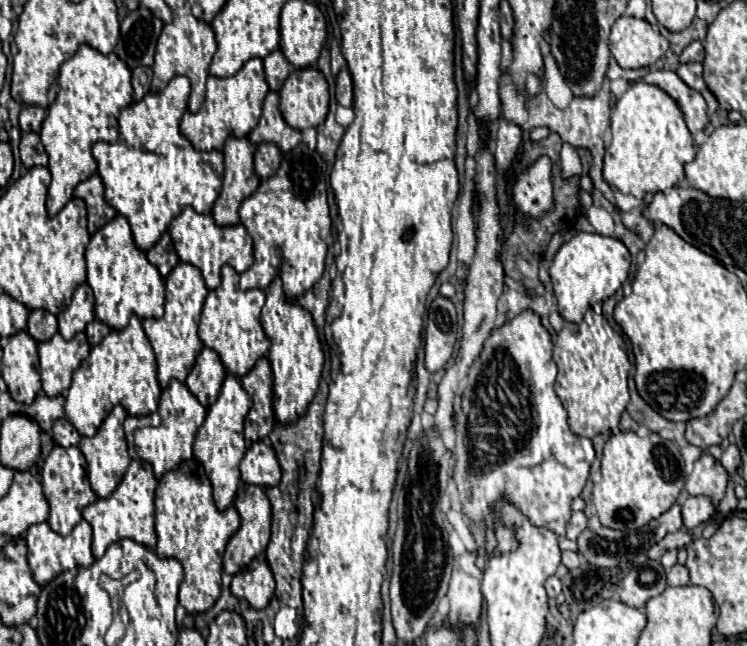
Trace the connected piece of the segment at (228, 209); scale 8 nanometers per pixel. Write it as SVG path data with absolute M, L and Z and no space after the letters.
M230 136L226 140L226 146L222 150L222 154L224 154L224 186L222 186L222 192L214 204L214 210L212 210L212 218L218 226L236 226L240 222L238 208L240 208L242 200L248 198L250 194L254 194L260 186L260 180L256 178L254 164L252 164L254 152L256 152L256 146L248 138Z

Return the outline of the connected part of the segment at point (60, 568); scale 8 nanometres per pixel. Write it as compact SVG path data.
M86 520L78 522L76 528L68 534L68 536L60 536L54 530L50 530L50 526L46 522L42 524L34 524L28 528L28 532L24 534L26 546L28 546L28 564L30 570L34 574L34 580L44 586L48 582L52 582L58 574L62 574L64 570L72 570L76 566L92 566L94 564L94 556L92 556L92 528Z

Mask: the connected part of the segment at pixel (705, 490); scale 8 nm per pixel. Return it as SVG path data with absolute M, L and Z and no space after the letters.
M704 454L696 460L690 478L686 480L686 492L690 496L708 496L714 506L724 498L728 484L728 472L724 466L714 460L710 454Z

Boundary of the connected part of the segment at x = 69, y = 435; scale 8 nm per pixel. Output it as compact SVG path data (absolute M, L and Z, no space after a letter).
M58 418L52 426L52 440L58 446L68 448L68 446L76 446L80 442L80 434L76 432L76 428L66 418Z

